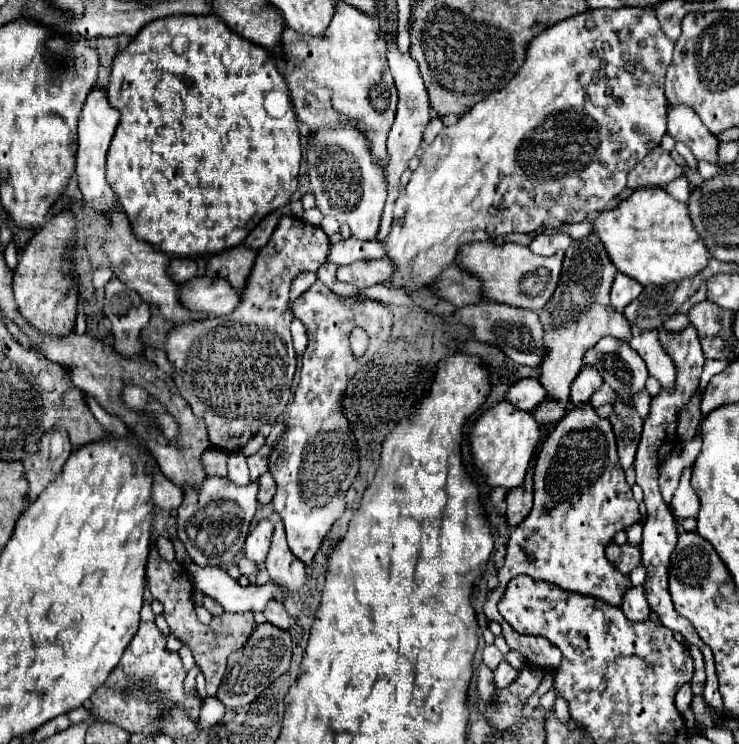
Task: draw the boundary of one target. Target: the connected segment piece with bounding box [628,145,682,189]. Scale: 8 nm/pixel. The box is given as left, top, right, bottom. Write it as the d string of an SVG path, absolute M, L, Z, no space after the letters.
M658 145L646 155L646 159L642 159L642 163L638 163L638 167L634 167L634 171L630 171L628 187L658 187L680 175L680 167L674 163L672 155Z

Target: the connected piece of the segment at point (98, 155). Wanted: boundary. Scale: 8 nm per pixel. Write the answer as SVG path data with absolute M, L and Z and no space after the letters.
M94 89L82 109L80 121L78 121L78 153L76 153L76 175L80 175L80 191L84 197L116 197L110 189L104 167L106 167L106 153L114 135L118 123L118 111L114 111L106 103L106 93L100 89Z

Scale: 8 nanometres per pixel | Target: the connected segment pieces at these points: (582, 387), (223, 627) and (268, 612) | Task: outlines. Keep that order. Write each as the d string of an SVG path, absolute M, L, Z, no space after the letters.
M582 367L582 371L578 373L578 377L576 377L574 383L572 383L570 403L572 403L572 405L586 403L600 385L602 385L600 373L594 371L594 367Z
M152 547L146 573L148 573L146 581L148 581L152 597L162 601L162 605L164 605L164 617L166 617L166 621L170 625L170 631L176 637L180 637L192 649L194 659L196 659L198 667L202 669L204 677L206 677L206 691L208 691L208 695L216 695L218 685L222 681L222 675L226 671L228 655L234 653L238 647L242 647L242 643L246 643L246 639L250 637L250 631L254 629L252 613L240 613L240 615L222 613L220 617L214 617L210 621L210 625L202 625L198 621L198 617L196 617L194 603L192 603L190 575L188 575L188 571L182 565L166 563L164 559L160 559L156 547Z
M270 599L270 603L264 609L264 615L266 615L268 623L272 623L272 625L284 629L284 631L290 629L290 617L288 617L288 613L286 613L286 609L284 609L284 605L280 601Z

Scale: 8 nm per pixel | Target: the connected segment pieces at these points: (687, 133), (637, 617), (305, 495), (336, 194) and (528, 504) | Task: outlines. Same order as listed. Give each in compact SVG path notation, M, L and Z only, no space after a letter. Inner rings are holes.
M668 107L668 133L674 141L684 143L698 161L722 165L718 159L718 137L706 131L704 123L688 107Z
M642 585L640 587L632 587L626 595L624 595L624 601L620 605L620 609L624 611L624 615L638 623L638 621L648 621L650 619L650 607L648 607L648 601L646 601L646 595L644 595L644 589Z
M316 281L302 293L292 303L292 309L308 329L308 347L302 355L300 383L288 407L286 431L270 453L270 473L278 485L272 507L282 517L290 551L302 563L310 565L332 523L344 513L346 491L358 473L354 437L338 407L338 399L360 363L372 357L390 337L392 313L384 305L362 295L334 295L322 281ZM354 327L362 327L370 337L370 347L362 359L354 357L348 343Z
M338 123L334 127L322 127L310 133L308 137L308 177L310 177L310 191L314 193L316 207L322 211L324 217L334 217L340 223L346 223L356 239L376 239L380 215L386 203L386 171L374 161L370 153L370 139L352 123Z
M532 475L526 477L526 483L522 487L514 487L510 489L508 497L506 497L506 503L508 503L508 513L506 513L506 519L508 523L514 527L518 525L532 509Z

